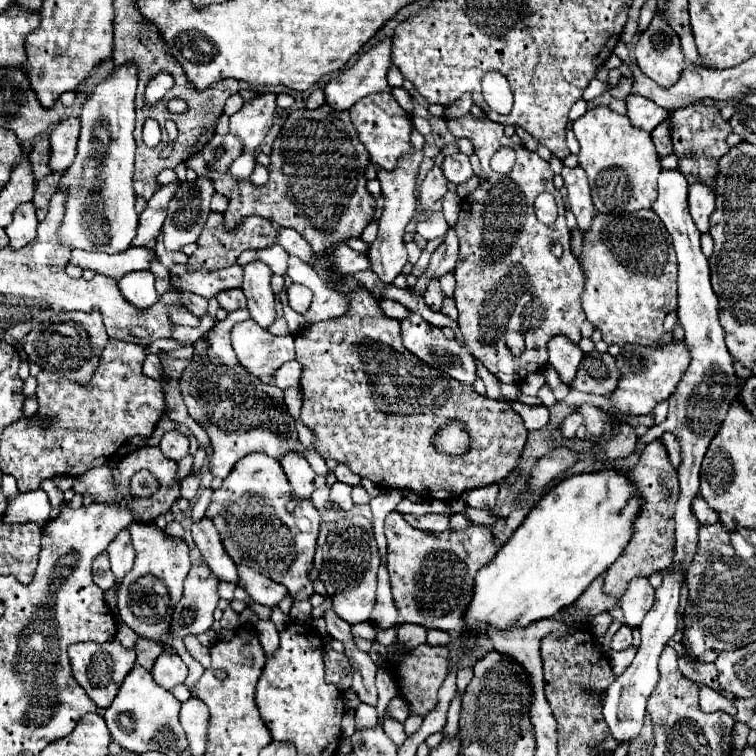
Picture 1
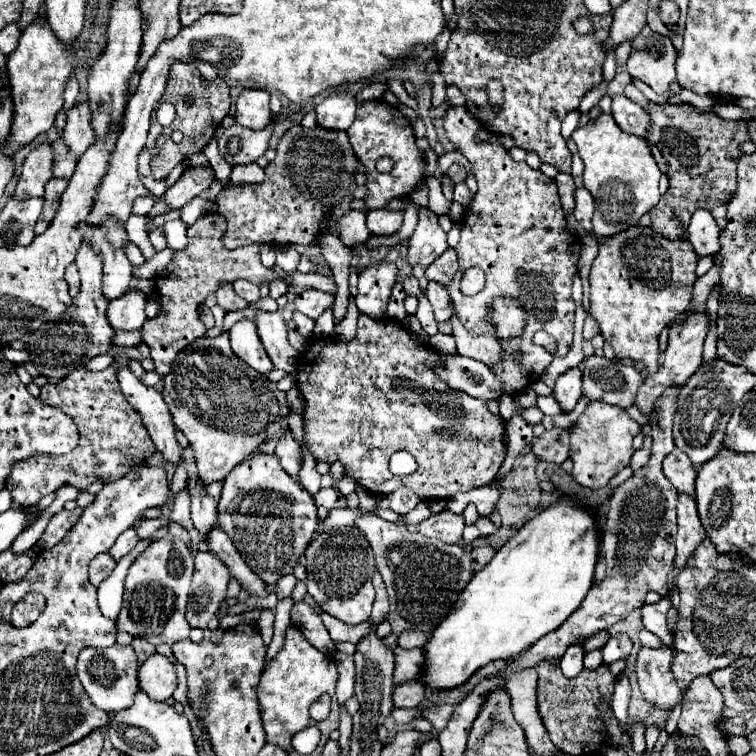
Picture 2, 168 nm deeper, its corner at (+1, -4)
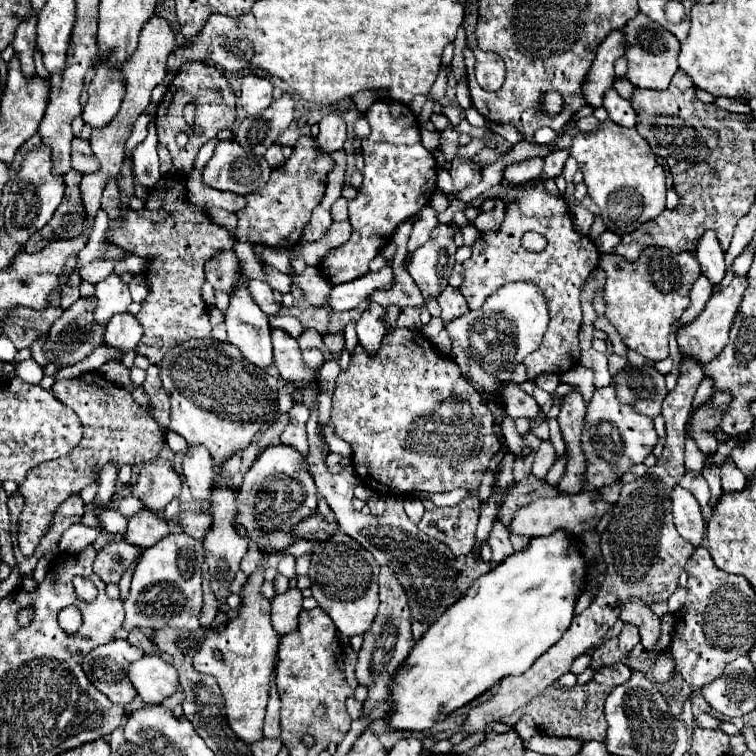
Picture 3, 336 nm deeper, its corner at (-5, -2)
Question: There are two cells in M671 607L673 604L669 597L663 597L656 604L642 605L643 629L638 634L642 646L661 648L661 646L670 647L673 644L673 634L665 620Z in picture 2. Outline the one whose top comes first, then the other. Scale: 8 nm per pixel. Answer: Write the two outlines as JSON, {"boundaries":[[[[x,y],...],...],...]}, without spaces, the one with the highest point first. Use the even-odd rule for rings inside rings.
{"boundaries":[[[[663,597],[656,604],[645,604],[641,607],[643,629],[649,630],[662,640],[665,647],[673,644],[673,634],[667,626],[665,620],[668,610],[673,607],[669,597]]],[[[646,628],[639,631],[638,638],[642,646],[649,646],[651,648],[661,648],[661,646],[664,646],[662,640],[659,640],[655,634],[649,632]]]]}

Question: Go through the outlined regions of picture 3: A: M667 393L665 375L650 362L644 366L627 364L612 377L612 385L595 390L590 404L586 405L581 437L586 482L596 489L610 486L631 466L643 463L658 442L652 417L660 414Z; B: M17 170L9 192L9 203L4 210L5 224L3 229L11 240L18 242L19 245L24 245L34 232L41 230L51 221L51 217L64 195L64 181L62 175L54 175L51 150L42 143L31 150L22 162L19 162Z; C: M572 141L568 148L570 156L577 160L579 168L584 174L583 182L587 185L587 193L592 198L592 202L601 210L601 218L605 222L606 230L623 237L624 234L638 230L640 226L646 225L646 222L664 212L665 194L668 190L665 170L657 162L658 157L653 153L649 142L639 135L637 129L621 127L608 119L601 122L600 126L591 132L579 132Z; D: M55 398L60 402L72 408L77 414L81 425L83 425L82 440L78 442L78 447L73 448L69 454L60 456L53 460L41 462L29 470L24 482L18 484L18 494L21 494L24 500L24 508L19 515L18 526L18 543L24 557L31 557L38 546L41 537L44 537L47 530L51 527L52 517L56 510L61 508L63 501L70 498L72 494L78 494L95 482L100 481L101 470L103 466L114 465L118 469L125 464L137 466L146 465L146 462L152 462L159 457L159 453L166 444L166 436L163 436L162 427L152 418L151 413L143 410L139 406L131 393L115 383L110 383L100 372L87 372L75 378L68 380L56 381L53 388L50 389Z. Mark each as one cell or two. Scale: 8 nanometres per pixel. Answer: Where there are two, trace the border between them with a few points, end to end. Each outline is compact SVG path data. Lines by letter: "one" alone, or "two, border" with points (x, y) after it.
A: two, border (613, 384), (614, 394), (619, 401), (630, 405), (639, 413), (651, 417)
B: one
C: one
D: one

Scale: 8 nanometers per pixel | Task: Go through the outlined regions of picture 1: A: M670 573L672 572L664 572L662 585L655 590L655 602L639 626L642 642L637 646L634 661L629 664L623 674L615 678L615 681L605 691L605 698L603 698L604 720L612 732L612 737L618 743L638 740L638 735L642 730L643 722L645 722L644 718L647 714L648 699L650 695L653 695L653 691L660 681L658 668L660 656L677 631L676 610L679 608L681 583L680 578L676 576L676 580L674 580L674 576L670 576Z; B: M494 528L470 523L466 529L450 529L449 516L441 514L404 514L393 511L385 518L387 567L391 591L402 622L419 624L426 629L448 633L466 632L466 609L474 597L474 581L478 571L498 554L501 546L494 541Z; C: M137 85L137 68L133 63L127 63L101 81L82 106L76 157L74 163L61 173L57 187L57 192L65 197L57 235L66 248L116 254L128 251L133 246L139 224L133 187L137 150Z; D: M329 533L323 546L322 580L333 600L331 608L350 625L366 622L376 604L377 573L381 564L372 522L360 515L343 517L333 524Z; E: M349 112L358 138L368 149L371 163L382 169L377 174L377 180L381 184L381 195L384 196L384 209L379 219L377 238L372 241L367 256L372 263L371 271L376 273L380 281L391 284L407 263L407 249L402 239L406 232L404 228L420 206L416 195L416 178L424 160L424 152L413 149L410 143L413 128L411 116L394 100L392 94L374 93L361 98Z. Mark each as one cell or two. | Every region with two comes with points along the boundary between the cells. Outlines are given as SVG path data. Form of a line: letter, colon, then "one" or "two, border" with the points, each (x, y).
A: one
B: two, border (403, 515), (402, 517), (416, 528), (434, 532), (442, 531), (446, 528), (449, 529)
C: one
D: one
E: two, border (412, 148), (396, 160), (393, 169), (382, 169)

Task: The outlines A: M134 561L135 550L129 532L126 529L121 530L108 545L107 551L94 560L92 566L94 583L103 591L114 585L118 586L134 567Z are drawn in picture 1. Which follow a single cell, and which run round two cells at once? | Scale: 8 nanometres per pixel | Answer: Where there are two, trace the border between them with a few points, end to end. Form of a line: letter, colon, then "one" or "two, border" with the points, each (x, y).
A: two, border (107, 551), (110, 570), (118, 583)

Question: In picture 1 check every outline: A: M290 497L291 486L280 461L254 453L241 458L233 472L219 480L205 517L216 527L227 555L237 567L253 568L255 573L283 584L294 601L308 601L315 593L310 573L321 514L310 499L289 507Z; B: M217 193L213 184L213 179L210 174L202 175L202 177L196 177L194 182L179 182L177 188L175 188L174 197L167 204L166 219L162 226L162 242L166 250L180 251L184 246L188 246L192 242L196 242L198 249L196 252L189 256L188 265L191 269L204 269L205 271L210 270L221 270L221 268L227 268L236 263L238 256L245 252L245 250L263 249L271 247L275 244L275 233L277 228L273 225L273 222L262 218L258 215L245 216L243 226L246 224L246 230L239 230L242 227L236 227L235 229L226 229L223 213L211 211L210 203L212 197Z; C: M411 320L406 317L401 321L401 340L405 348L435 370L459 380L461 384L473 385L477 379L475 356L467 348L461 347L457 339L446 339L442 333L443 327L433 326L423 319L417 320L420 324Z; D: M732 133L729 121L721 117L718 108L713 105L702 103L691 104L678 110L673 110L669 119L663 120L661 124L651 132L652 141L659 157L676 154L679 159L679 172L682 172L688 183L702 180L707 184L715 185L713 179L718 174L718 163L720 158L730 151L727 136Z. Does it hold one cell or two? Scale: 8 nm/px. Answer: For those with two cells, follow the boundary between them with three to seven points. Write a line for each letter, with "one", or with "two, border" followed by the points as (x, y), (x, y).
A: one
B: two, border (211, 211), (207, 215), (207, 220), (201, 229), (197, 242)
C: one
D: two, border (669, 118), (671, 135), (673, 152)

